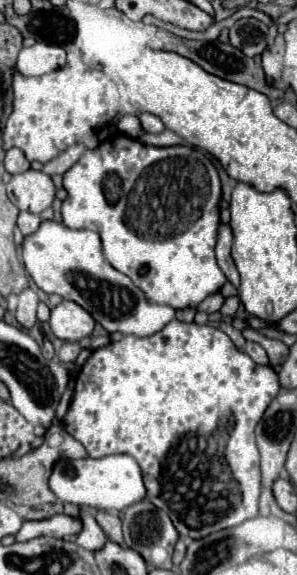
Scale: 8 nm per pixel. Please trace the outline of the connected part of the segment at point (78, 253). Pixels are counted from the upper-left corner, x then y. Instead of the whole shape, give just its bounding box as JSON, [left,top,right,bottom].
[21,220,175,336]

